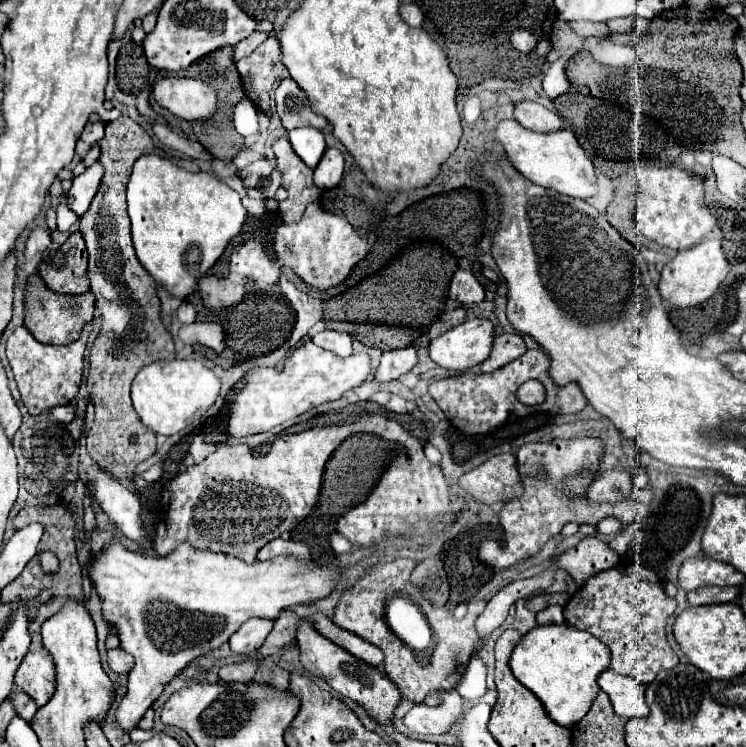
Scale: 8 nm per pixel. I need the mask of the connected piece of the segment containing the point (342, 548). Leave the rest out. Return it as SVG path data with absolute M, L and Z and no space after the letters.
M332 533L330 535L330 545L332 545L332 549L334 549L334 553L348 553L350 549L352 549L352 543L344 537L344 535L340 535L340 533Z

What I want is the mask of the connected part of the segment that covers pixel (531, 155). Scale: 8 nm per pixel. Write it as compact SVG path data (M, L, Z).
M506 119L496 127L496 139L502 143L512 165L532 183L538 183L546 189L554 189L562 195L576 199L590 199L596 195L596 171L592 161L586 157L584 149L578 145L570 129L560 129L558 133L530 133L522 129L514 119Z

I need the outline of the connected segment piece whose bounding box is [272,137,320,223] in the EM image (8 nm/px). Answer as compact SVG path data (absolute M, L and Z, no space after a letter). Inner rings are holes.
M288 137L276 139L272 149L282 185L288 189L288 199L280 201L280 215L284 223L296 223L302 219L306 205L318 199L320 189L312 183L312 169L294 153Z

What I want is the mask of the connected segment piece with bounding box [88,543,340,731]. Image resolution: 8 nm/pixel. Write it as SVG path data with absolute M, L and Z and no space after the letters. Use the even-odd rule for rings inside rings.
M112 543L92 557L88 565L88 577L96 587L102 601L102 615L110 623L120 639L120 647L136 659L128 679L128 693L116 711L116 719L124 731L132 731L142 719L144 711L162 695L164 687L180 673L188 663L218 649L232 633L240 629L252 617L276 621L284 609L294 605L308 605L326 599L340 579L336 559L324 557L320 561L298 561L292 555L280 555L272 561L254 561L252 565L228 553L212 553L194 549L190 543L180 543L168 555L148 555L144 551L130 551L124 545Z

